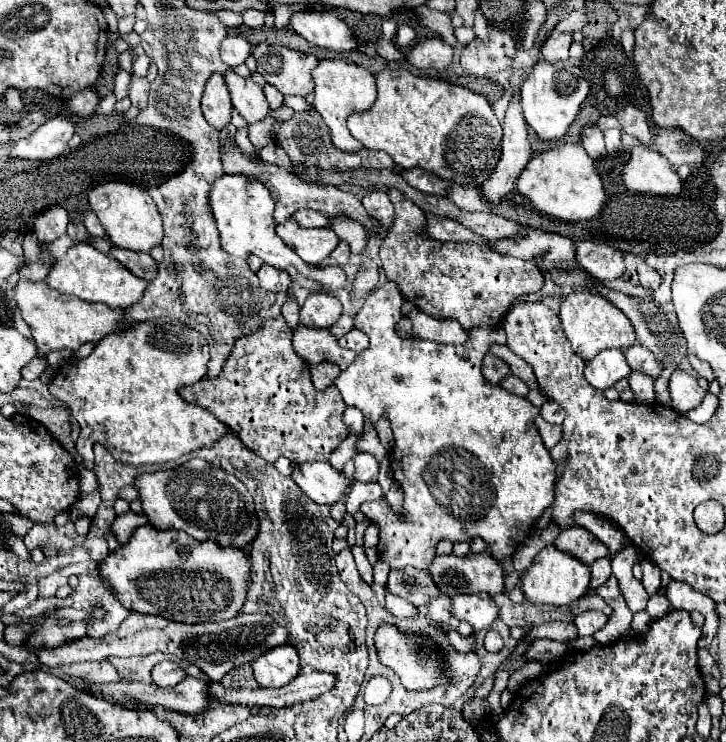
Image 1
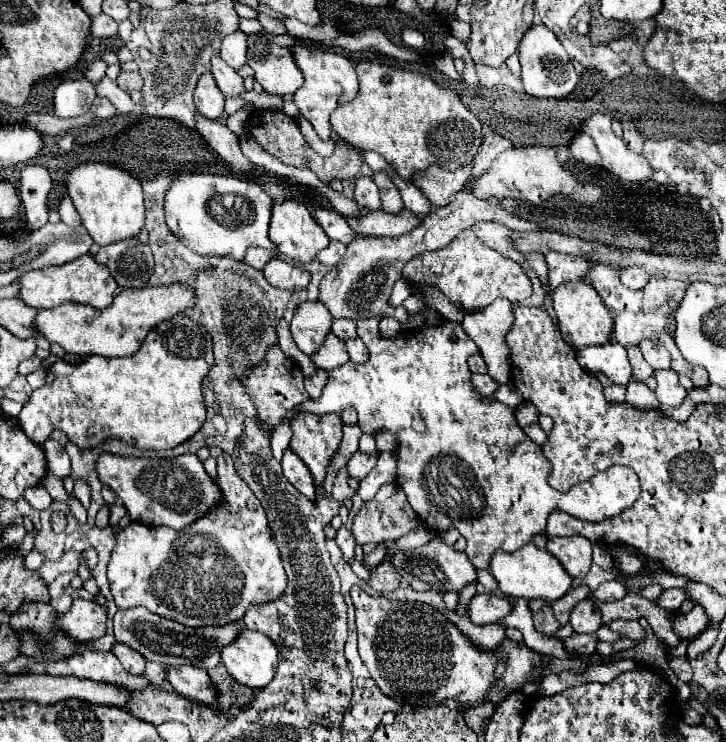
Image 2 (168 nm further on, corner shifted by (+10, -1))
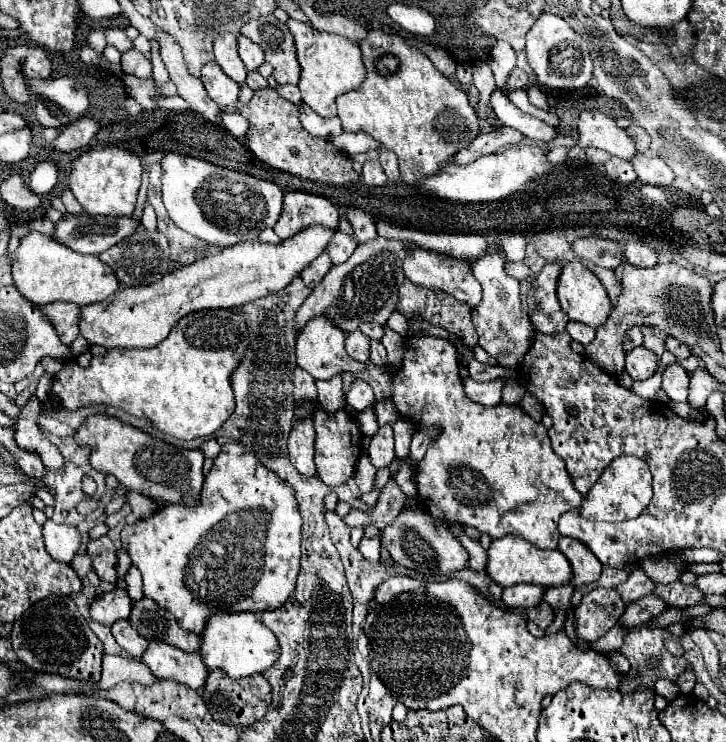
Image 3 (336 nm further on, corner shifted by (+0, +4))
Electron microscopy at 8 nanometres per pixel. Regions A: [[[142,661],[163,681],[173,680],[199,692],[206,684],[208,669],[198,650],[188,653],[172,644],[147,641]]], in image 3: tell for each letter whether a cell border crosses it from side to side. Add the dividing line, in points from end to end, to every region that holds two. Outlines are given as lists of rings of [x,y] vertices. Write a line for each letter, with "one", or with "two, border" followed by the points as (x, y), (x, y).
A: one

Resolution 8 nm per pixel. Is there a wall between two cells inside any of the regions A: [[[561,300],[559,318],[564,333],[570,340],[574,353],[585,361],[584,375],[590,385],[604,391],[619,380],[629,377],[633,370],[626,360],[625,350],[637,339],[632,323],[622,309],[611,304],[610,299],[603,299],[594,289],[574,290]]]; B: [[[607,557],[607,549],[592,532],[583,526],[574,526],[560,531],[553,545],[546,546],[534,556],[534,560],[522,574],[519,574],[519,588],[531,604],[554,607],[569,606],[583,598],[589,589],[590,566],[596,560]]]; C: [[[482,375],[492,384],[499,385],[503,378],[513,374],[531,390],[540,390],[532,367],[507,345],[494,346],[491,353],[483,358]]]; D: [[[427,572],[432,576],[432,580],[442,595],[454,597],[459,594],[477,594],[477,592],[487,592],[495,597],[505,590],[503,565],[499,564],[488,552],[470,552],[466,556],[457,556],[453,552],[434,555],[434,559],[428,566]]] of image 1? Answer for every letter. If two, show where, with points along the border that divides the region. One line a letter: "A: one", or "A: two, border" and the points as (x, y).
A: two, border (624, 351), (619, 348), (609, 347), (602, 349), (585, 361)
B: two, border (553, 545), (569, 553), (588, 567)
C: two, border (491, 352), (497, 355), (509, 367), (511, 372)
D: one

